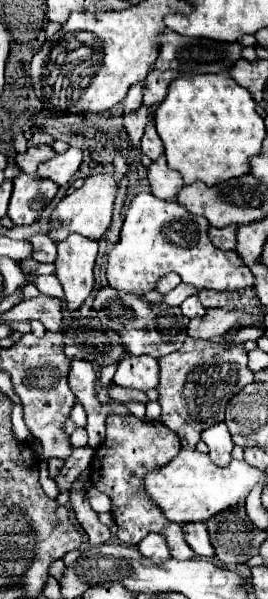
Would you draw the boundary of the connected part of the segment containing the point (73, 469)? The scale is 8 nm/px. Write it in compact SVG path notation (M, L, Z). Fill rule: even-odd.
M88 444L72 450L70 458L66 458L64 468L62 468L60 474L54 478L56 484L58 484L58 488L60 488L60 492L70 490L70 488L72 488L72 482L74 482L84 470L88 470L94 452L96 452L96 448L92 448L92 446L88 446Z

